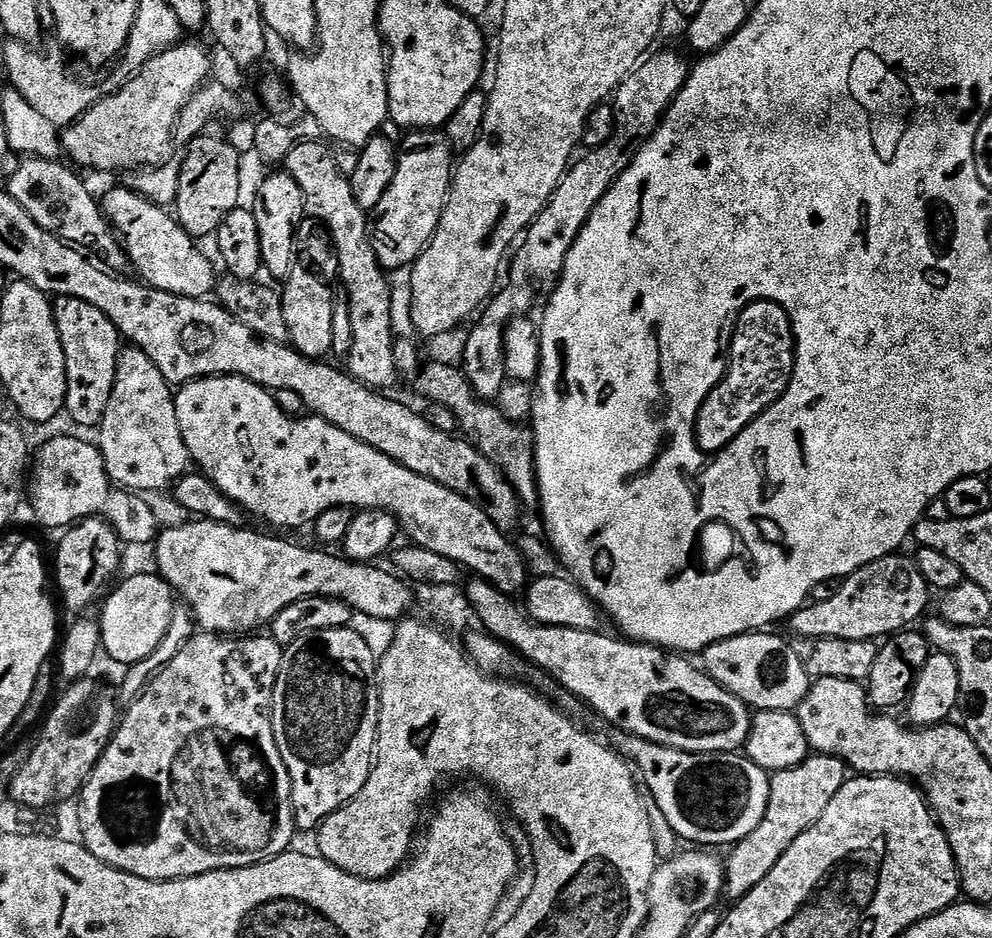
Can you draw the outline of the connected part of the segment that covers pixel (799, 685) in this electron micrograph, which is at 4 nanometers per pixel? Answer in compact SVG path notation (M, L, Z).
M775 631L747 632L714 642L702 653L702 667L710 679L744 701L749 709L791 712L806 698L810 677L799 651L772 632Z

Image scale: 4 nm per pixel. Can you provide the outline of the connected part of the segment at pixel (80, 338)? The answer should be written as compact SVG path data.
M69 296L59 297L54 304L56 310L56 325L62 338L62 350L66 354L66 416L84 428L95 429L106 414L106 406L110 402L112 386L116 382L116 364L120 361L122 337L119 329L102 310L90 306L90 302L82 302Z

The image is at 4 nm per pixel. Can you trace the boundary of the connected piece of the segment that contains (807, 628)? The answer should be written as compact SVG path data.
M893 554L875 560L847 577L842 590L834 598L824 596L817 604L812 602L793 612L790 617L793 630L804 636L800 638L813 640L820 640L824 636L843 640L876 640L911 629L915 625L912 623L916 619L919 621L929 611L930 589L915 559L911 555L904 555Z

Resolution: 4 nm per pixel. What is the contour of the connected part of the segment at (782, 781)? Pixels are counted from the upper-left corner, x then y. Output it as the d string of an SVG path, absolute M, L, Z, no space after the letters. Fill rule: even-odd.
M810 754L801 764L788 770L775 773L768 782L768 805L766 814L760 825L750 830L746 838L731 845L729 856L726 856L726 871L724 873L724 896L729 901L740 900L774 866L778 866L778 858L794 846L794 842L818 818L822 818L822 810L830 806L830 798L838 794L838 790L846 779L846 765L837 755Z

